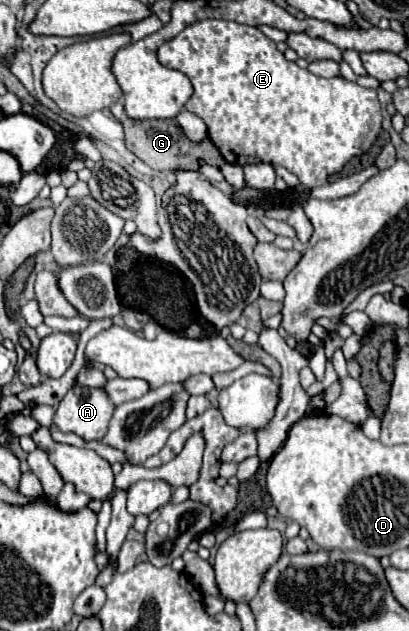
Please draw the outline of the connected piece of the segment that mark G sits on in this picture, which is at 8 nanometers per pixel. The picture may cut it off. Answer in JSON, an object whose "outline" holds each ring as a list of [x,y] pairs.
{"outline":[[[129,118],[123,122],[123,128],[125,128],[127,148],[153,170],[169,170],[169,172],[195,170],[199,172],[201,158],[215,168],[221,168],[225,164],[221,152],[215,148],[215,144],[209,138],[201,142],[187,140],[187,136],[183,136],[183,130],[175,124],[175,120],[131,120]]]}

